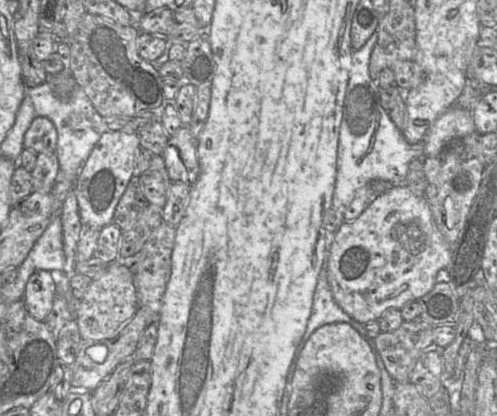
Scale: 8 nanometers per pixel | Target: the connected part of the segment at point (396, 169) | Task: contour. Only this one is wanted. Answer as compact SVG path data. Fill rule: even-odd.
M375 31L359 50L352 52L338 138L337 175L332 200L332 208L340 213L341 218L360 188L373 182L402 185L411 162L424 158L423 143L409 144L390 118L389 112L381 106L378 86L369 75L370 57L377 39L378 33Z

